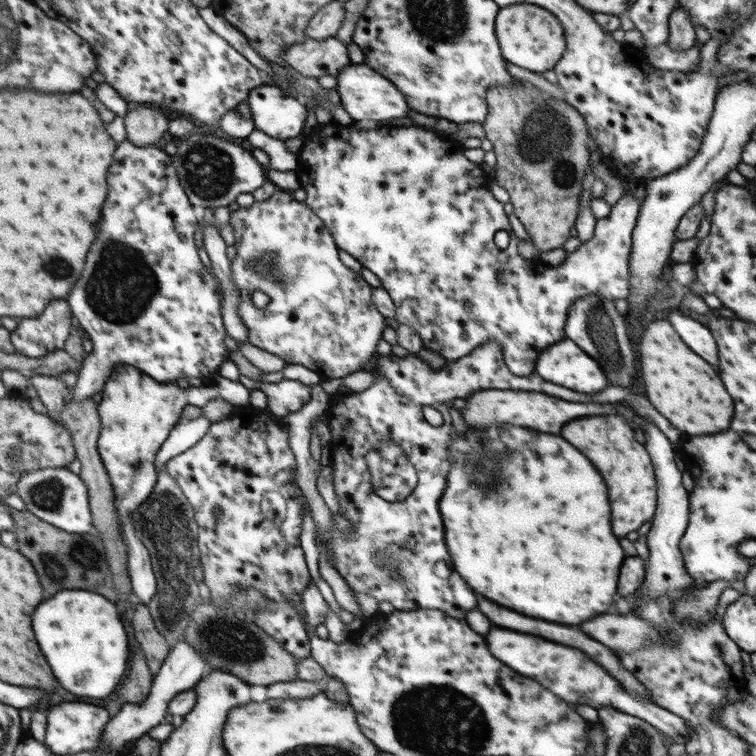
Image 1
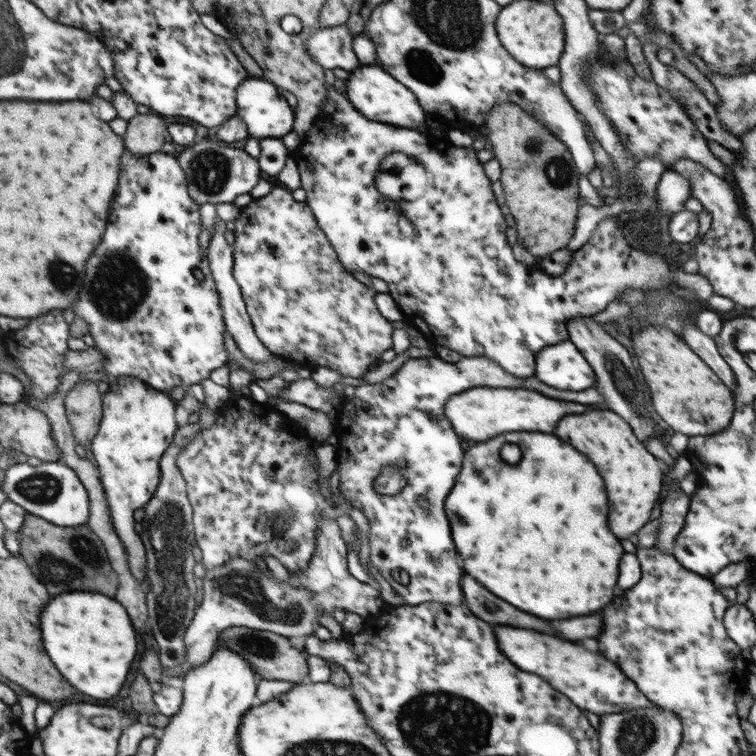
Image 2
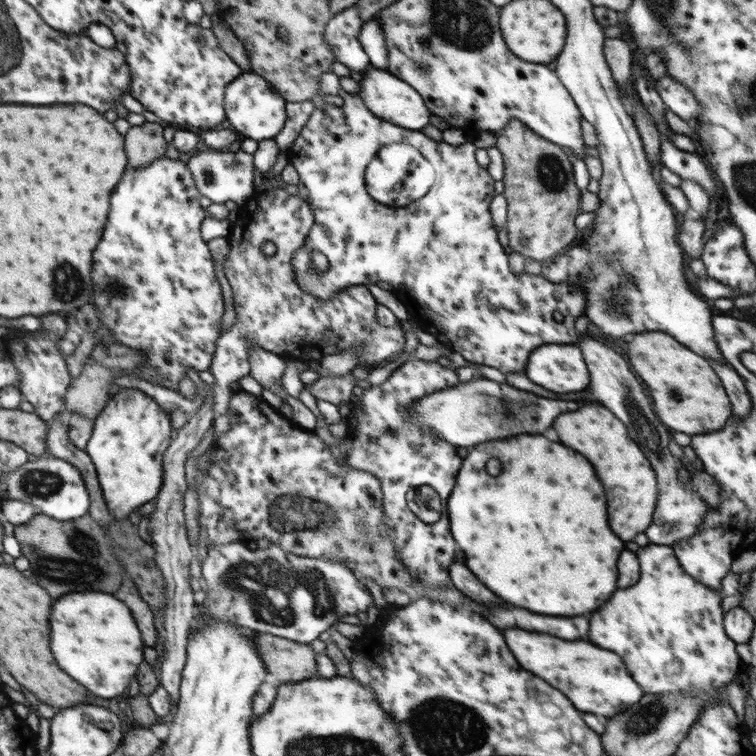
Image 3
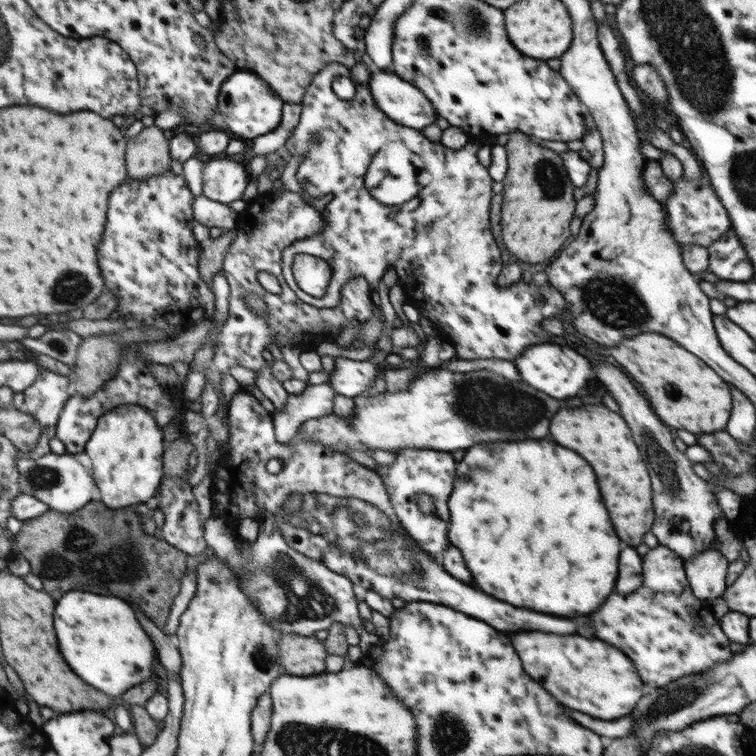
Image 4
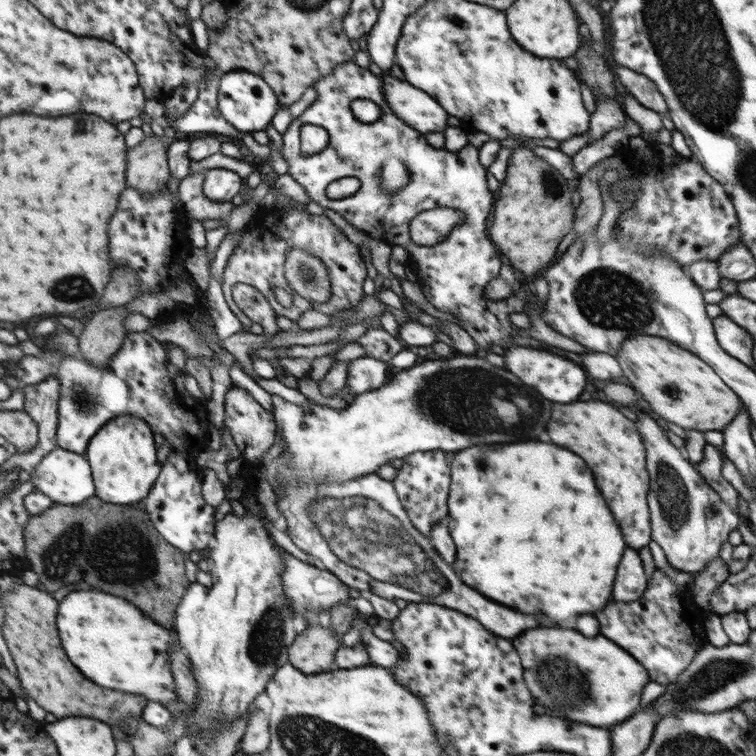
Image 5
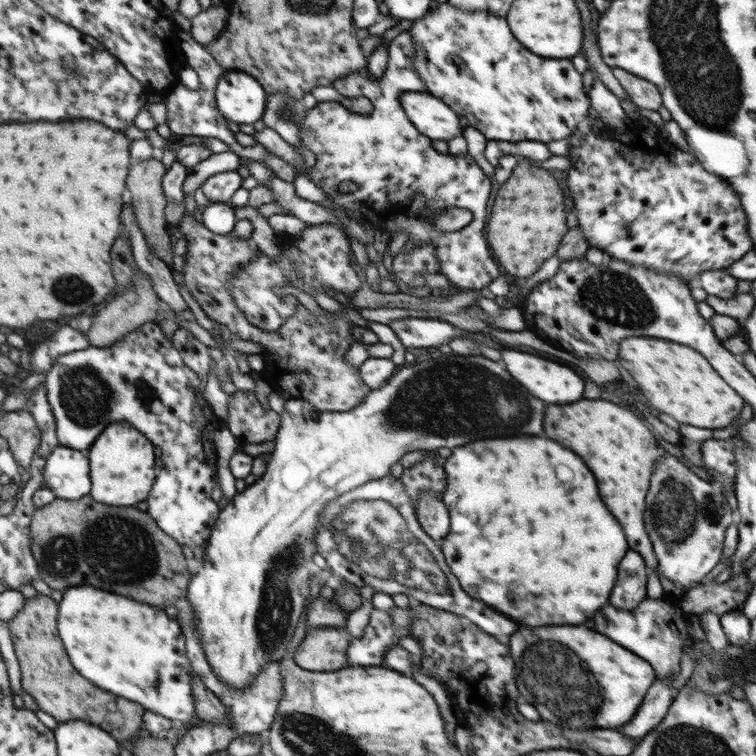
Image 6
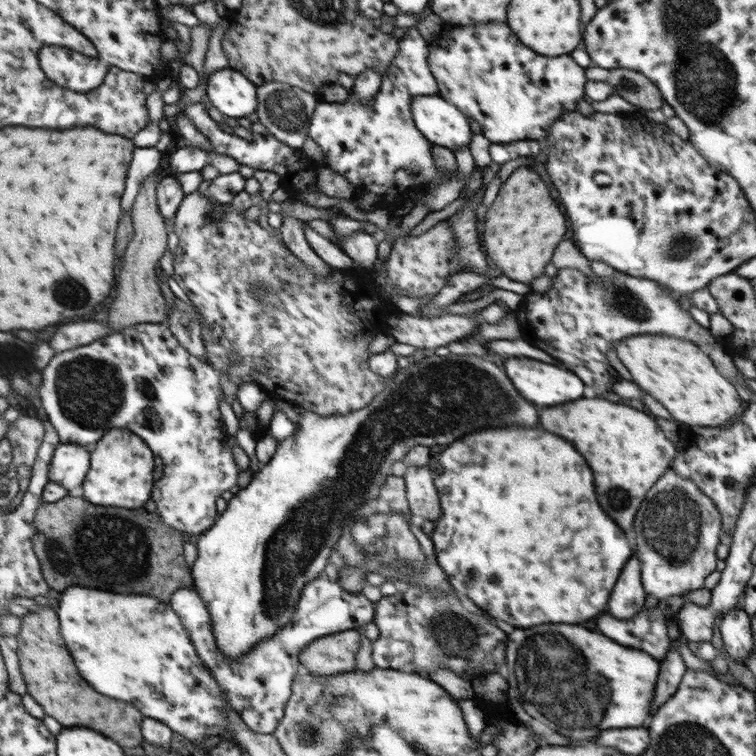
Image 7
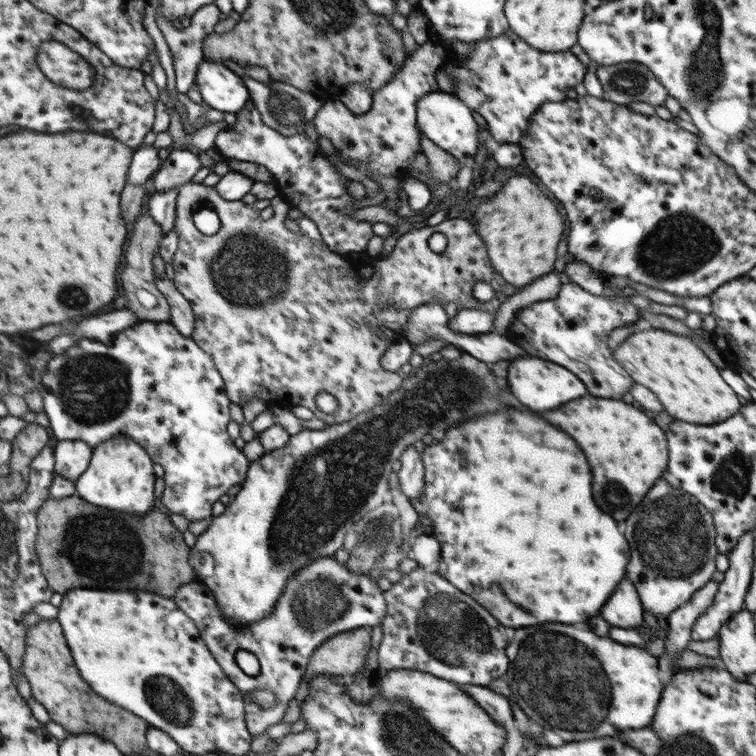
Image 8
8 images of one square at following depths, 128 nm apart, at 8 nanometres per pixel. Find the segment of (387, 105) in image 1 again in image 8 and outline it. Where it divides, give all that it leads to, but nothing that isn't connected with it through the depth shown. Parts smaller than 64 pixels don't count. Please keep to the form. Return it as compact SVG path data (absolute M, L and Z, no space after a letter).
M442 90L430 92L418 99L417 128L438 148L448 151L461 162L461 169L456 179L458 186L466 191L474 174L474 156L478 152L481 131L472 116L472 110L452 93Z

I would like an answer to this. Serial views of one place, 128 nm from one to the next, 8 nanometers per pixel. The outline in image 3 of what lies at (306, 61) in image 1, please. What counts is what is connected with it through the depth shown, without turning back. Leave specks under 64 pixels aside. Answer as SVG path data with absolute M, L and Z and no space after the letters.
M353 4L340 14L334 14L325 28L327 48L333 52L336 61L348 66L353 72L364 71L369 64L369 56L363 51L358 40L363 24Z

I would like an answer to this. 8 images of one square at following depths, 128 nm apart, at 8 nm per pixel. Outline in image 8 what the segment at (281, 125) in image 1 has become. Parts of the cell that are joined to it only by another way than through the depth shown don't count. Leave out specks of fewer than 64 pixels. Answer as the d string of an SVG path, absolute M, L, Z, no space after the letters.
M205 59L197 68L195 82L204 105L222 113L240 113L251 98L244 78L219 61Z

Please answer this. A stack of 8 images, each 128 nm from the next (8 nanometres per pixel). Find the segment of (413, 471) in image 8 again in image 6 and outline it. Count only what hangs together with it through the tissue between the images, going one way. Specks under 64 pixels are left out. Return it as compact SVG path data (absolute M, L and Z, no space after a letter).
M429 490L419 494L415 513L422 530L437 543L443 542L450 532L449 512L443 499L436 498Z

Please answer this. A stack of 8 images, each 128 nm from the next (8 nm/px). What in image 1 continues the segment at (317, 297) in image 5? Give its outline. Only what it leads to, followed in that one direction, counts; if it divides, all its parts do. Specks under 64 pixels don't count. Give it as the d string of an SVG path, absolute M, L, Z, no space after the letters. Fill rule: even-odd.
M333 121L328 125L318 125L317 129L310 134L309 138L305 138L304 146L296 154L298 159L298 167L294 170L300 188L304 188L307 192L305 203L320 217L325 226L331 232L331 236L339 250L348 252L354 257L364 268L371 270L380 279L381 286L388 291L395 306L396 316L392 319L391 324L399 326L405 324L413 328L420 336L422 346L440 356L445 360L454 361L462 357L467 357L472 350L478 348L480 344L496 341L500 343L505 356L506 366L512 374L516 376L528 376L534 372L534 362L538 358L538 354L560 342L566 338L566 322L567 312L570 305L577 298L584 298L586 295L598 295L599 299L618 300L618 298L627 299L631 293L631 274L629 267L630 251L632 250L632 236L635 224L639 215L639 200L634 195L622 195L621 198L611 206L610 214L604 218L598 219L595 224L595 231L592 239L581 246L574 252L567 253L567 257L562 264L556 268L536 268L538 260L526 259L522 257L517 250L519 240L513 235L508 216L504 212L502 203L494 198L490 191L490 178L482 170L478 163L471 162L464 155L465 148L454 138L444 135L438 135L425 128L396 128L396 126L369 127L363 124L362 130L356 130L351 126L341 126ZM506 230L509 235L514 236L510 240L510 245L506 250L500 250L494 243L494 234Z

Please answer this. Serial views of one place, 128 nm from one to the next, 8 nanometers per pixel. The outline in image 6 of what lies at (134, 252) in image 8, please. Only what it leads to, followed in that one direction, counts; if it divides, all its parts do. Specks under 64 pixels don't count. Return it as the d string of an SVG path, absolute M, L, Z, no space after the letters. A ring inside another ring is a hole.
M156 157L145 161L137 162L131 168L128 176L128 190L131 194L131 206L136 216L136 222L144 234L144 240L150 248L150 252L161 258L164 262L170 262L174 258L171 238L166 232L166 222L164 222L164 206L166 206L166 193L163 189L162 176L164 176L164 164ZM139 268L133 278L133 286L125 290L122 294L116 293L106 305L105 310L97 312L92 318L92 325L87 332L89 346L104 348L112 346L117 340L123 339L129 332L142 327L143 323L151 322L158 318L158 300L159 295L151 284L151 279Z

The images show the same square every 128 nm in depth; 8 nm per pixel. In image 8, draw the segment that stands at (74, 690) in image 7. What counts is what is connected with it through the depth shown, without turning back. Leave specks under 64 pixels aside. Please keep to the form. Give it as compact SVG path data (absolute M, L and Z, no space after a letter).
M42 619L36 626L32 626L32 632L28 632L28 660L23 660L23 674L30 683L31 696L45 706L50 719L62 725L70 735L87 732L104 737L128 754L147 749L147 732L150 726L128 709L116 706L92 692L92 688L80 678L78 668L72 662L70 648L66 646L57 620Z

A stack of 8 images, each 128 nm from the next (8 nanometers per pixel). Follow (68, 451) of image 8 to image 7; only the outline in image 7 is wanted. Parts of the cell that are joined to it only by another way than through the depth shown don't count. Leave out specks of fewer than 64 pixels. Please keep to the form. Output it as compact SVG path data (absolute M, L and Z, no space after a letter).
M61 442L55 451L50 468L50 482L74 490L83 486L90 466L90 454L83 445Z

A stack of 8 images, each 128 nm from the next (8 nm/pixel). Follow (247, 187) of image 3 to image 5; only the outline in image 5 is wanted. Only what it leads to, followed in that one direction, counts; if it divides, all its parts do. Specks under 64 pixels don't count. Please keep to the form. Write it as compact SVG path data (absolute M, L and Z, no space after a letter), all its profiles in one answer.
M216 168L206 171L206 178L203 182L203 192L214 202L230 205L231 200L243 188L244 180L230 170Z

